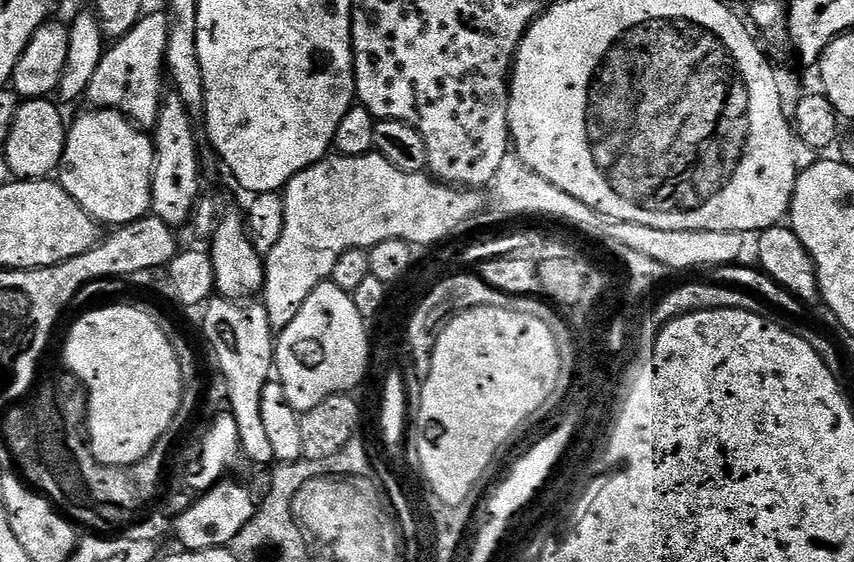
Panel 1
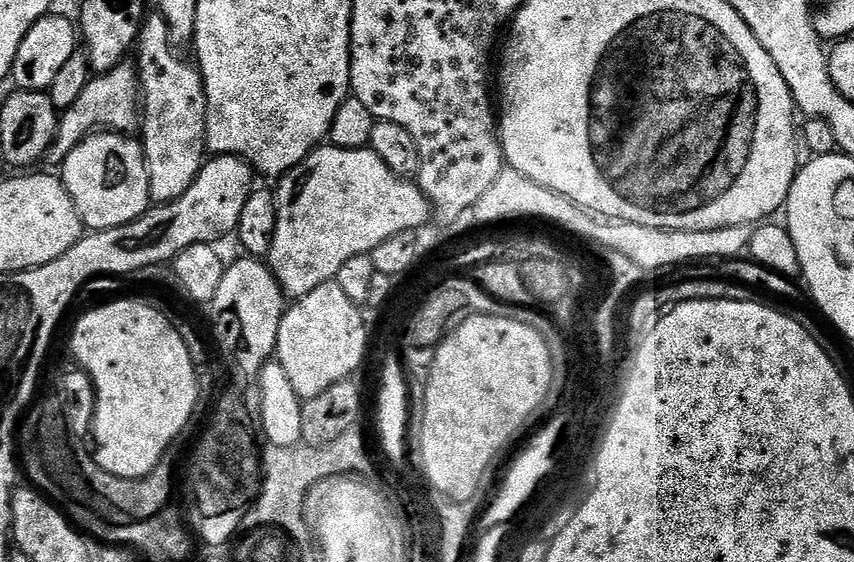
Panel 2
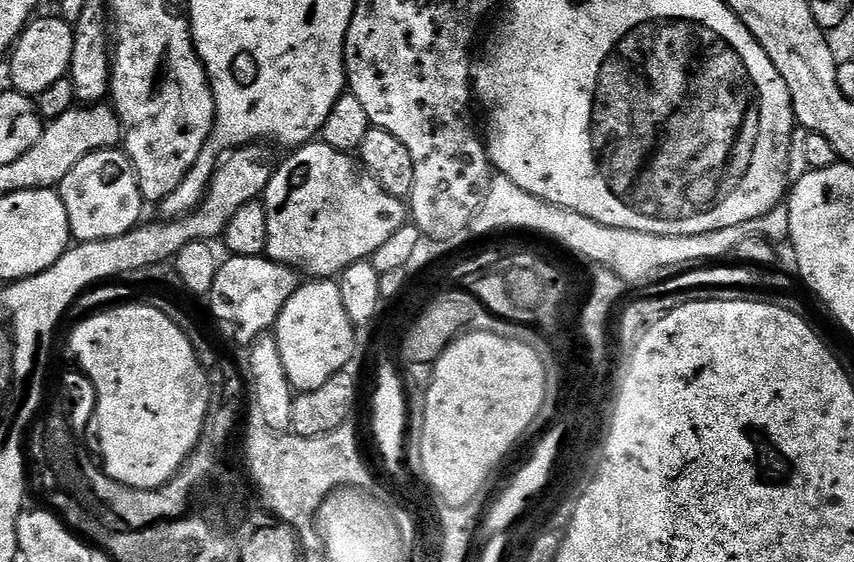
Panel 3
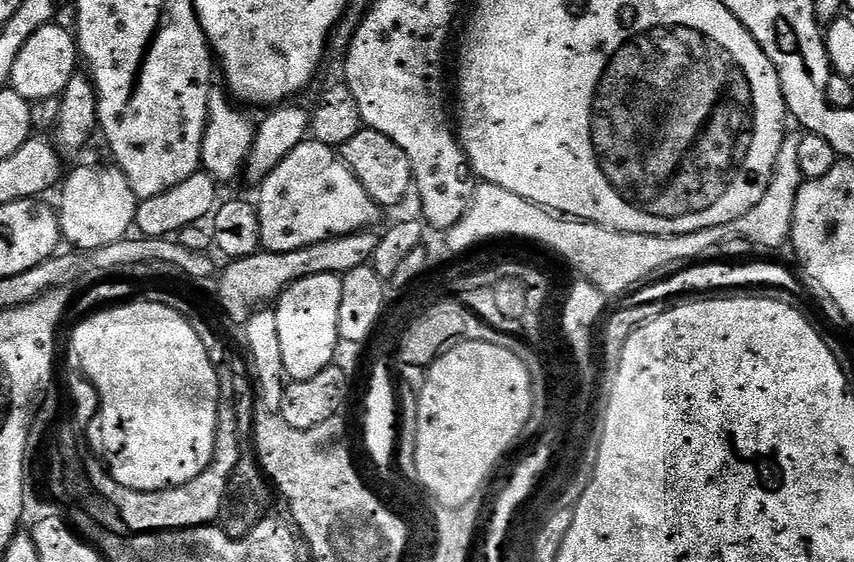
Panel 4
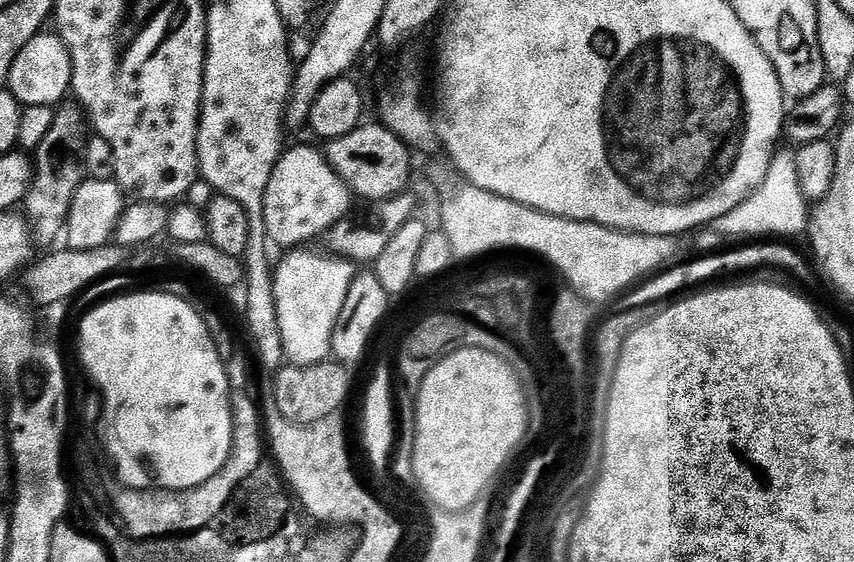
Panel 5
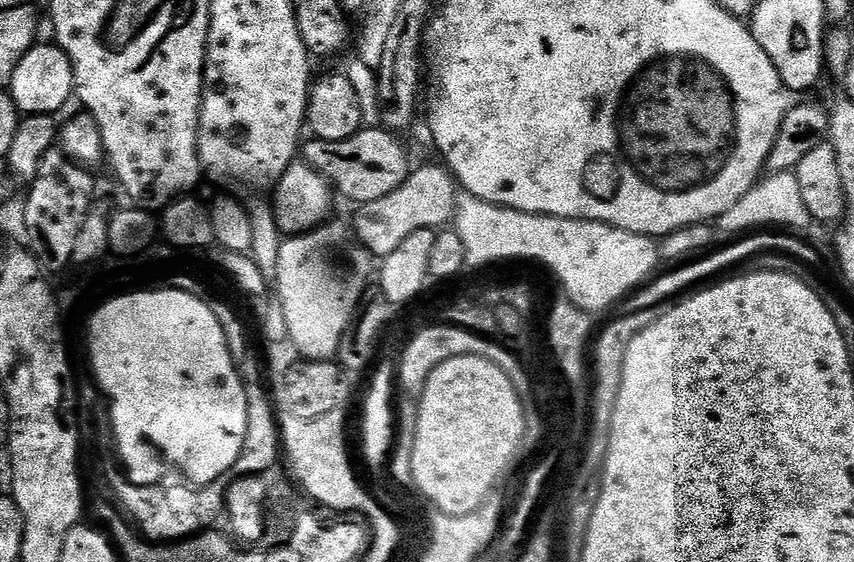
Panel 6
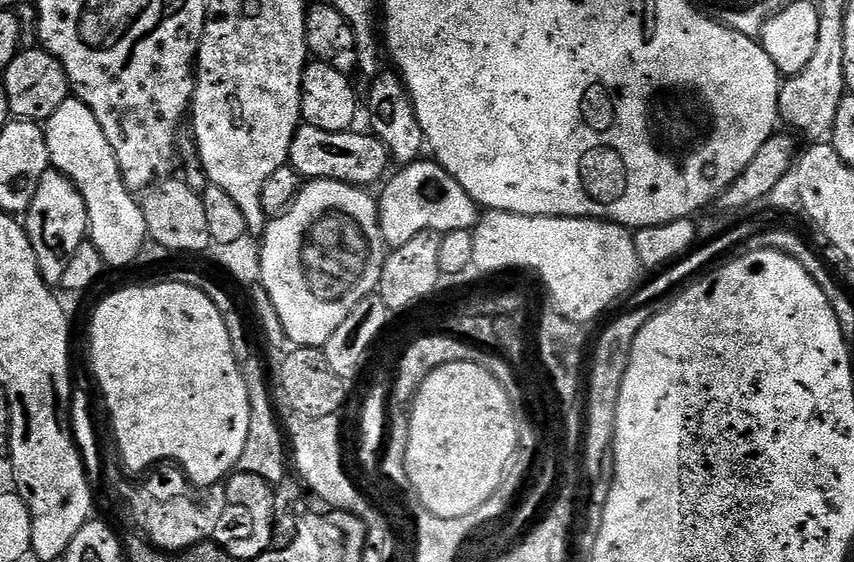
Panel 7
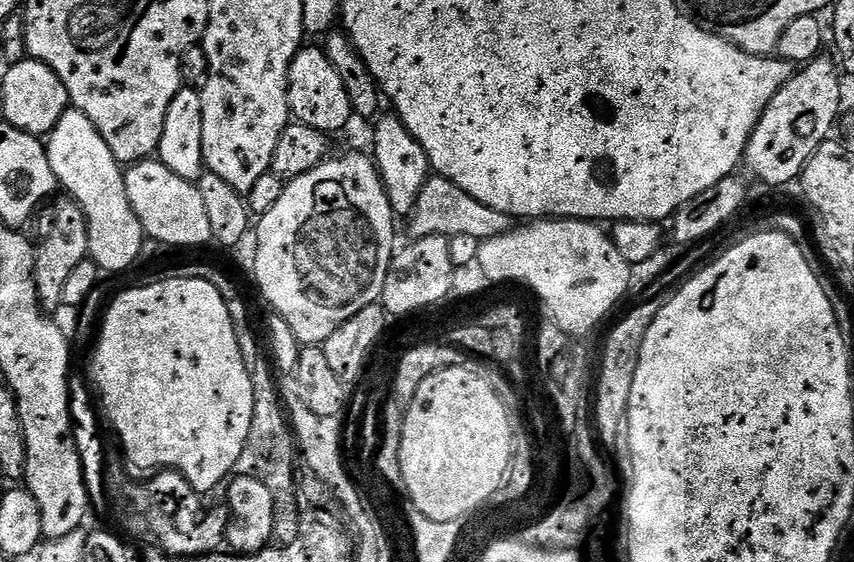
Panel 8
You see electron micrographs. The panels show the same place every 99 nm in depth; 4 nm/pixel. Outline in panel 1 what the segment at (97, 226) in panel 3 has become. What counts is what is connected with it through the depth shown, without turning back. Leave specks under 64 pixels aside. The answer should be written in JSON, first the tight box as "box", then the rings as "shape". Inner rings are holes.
{"box":[58,108,156,225],"shape":[[[108,108],[87,111],[73,124],[71,121],[68,128],[64,157],[60,159],[58,169],[58,183],[68,191],[70,198],[74,198],[74,202],[78,202],[78,206],[82,206],[82,210],[86,210],[86,214],[90,214],[101,225],[133,224],[135,220],[149,215],[152,207],[152,171],[156,165],[156,151],[151,135],[137,128],[120,112],[112,112]]]}

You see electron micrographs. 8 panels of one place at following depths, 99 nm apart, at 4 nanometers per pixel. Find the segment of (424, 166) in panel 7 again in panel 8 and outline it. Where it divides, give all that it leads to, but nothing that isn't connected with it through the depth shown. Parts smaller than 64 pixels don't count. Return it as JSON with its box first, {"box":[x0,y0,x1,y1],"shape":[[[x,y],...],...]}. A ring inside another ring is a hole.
{"box":[410,174,513,242],"shape":[[[433,174],[429,176],[426,186],[422,186],[422,194],[418,194],[418,202],[414,206],[410,217],[412,236],[446,236],[458,234],[474,234],[481,242],[490,238],[498,238],[502,234],[512,231],[513,217],[502,214],[502,210],[494,210],[478,198],[474,198],[466,190],[454,186],[445,176]]]}

